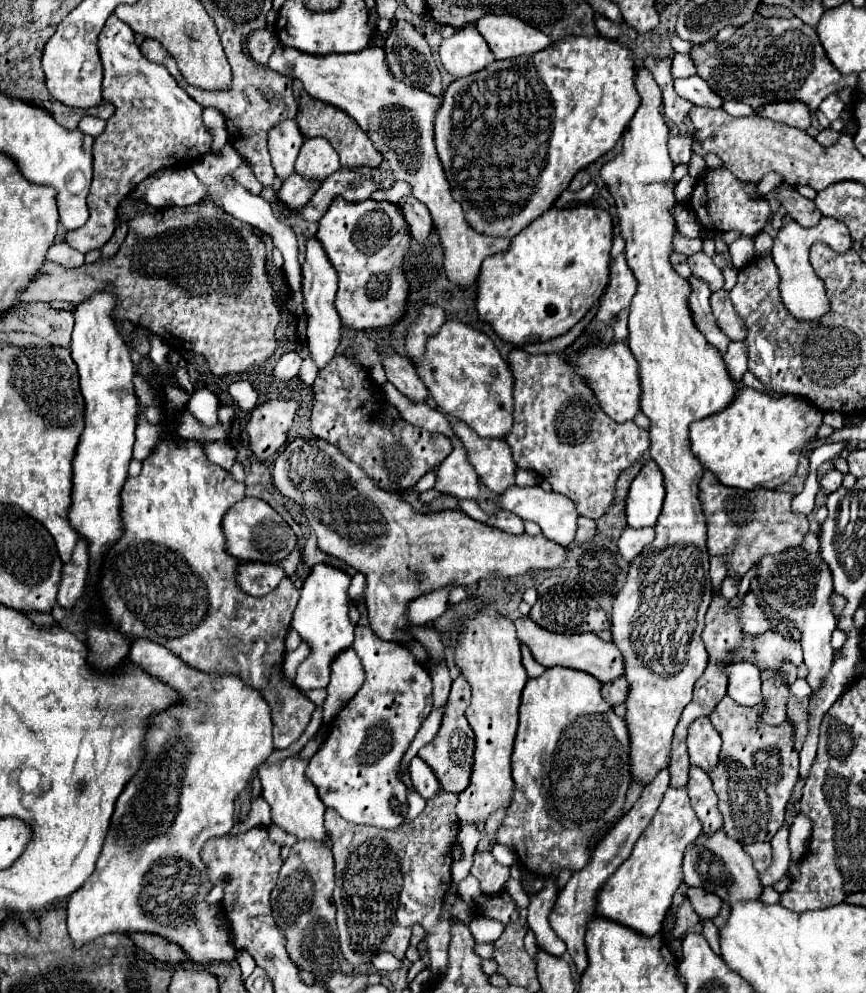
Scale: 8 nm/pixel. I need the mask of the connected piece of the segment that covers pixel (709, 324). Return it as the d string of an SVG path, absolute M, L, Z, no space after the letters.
M695 277L689 279L691 283L691 295L689 295L689 307L693 311L693 319L697 329L705 335L705 339L709 341L709 345L713 345L721 355L725 353L729 339L721 333L721 329L715 323L715 317L711 313L711 305L709 305L709 297L711 291L705 285L705 281L697 281Z

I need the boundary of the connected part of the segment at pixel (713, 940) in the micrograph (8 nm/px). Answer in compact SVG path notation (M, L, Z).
M703 921L703 923L705 923L703 935L705 935L707 943L711 945L711 949L719 955L719 953L721 953L721 949L719 949L719 929L713 925L713 921Z

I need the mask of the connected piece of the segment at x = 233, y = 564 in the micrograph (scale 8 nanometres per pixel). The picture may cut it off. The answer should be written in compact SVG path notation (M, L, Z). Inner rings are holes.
M167 427L167 435L165 441L157 447L157 453L153 453L153 457L147 457L143 463L143 471L137 477L129 477L123 491L121 491L121 523L123 523L123 535L121 539L107 549L107 553L103 555L103 563L99 569L99 579L97 579L97 599L101 601L103 607L103 615L105 619L115 625L121 633L125 633L127 637L145 637L149 641L155 641L159 645L165 645L165 649L169 649L171 653L175 653L181 661L185 661L189 667L201 669L205 673L215 673L215 675L235 675L241 677L241 681L245 681L245 685L257 689L263 699L269 703L271 707L271 719L273 719L273 745L275 749L287 749L291 743L295 743L303 731L307 729L309 721L311 721L311 713L315 711L315 703L309 701L305 697L305 693L299 693L291 681L283 675L283 661L285 661L285 637L289 633L291 621L293 621L293 611L297 607L299 601L299 589L293 585L293 581L285 581L285 589L277 589L273 593L267 593L265 597L253 597L247 595L239 583L237 583L237 569L239 565L243 565L245 561L233 557L227 547L225 547L225 533L223 533L223 517L225 513L237 503L245 499L245 485L237 483L229 471L221 469L215 463L209 463L207 457L203 455L203 449L199 447L197 441L185 441L181 437L177 437L175 433L169 431Z

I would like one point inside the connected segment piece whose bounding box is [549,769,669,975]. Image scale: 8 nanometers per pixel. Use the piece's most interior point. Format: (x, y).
(576, 903)

